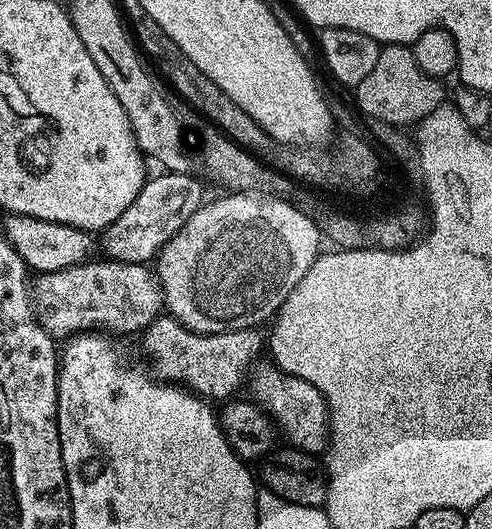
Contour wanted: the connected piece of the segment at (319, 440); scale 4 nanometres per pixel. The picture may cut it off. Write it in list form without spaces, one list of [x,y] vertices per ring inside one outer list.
[[[261,359],[254,364],[251,370],[247,389],[253,392],[252,400],[273,420],[280,436],[284,440],[286,437],[289,440],[286,442],[292,448],[314,455],[324,454],[328,450],[329,408],[319,387],[311,387],[307,379],[299,379],[295,375],[284,373],[272,360]]]

